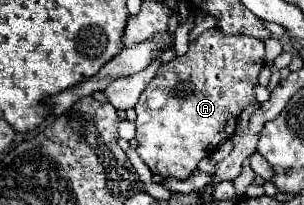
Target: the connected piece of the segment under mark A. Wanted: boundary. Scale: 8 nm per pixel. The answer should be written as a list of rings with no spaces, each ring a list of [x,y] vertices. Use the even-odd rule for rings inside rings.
[[[218,28],[204,30],[200,38],[190,40],[190,50],[184,56],[162,64],[134,106],[138,114],[136,152],[150,172],[174,180],[190,178],[198,162],[236,132],[238,116],[254,102],[254,86],[262,68],[262,40],[244,34],[222,34]]]

